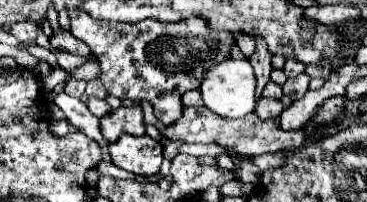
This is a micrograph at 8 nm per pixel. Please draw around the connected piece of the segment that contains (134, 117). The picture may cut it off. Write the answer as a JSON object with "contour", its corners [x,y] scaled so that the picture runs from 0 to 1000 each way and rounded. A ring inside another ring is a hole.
{"contour":[[[330,525],[308,545],[297,574],[275,584],[275,653],[297,703],[313,703],[330,663],[390,673],[395,663],[395,594],[384,525]]]}

